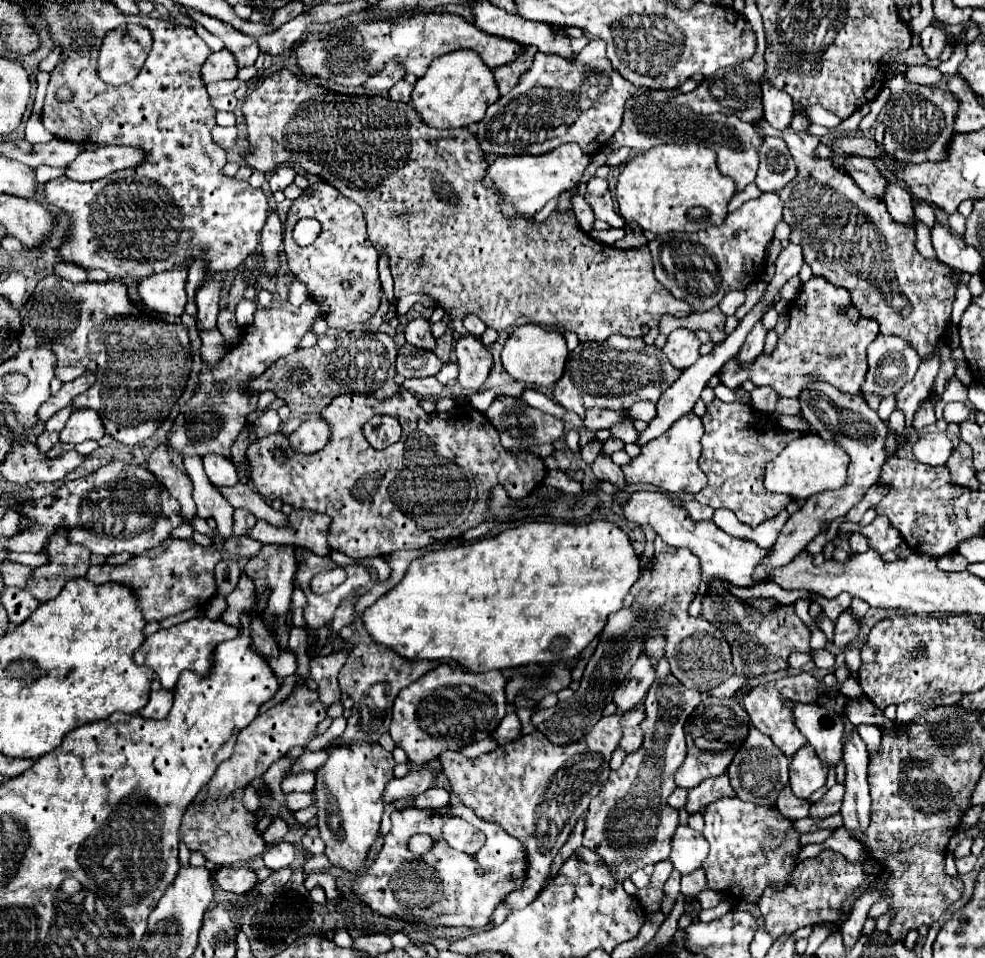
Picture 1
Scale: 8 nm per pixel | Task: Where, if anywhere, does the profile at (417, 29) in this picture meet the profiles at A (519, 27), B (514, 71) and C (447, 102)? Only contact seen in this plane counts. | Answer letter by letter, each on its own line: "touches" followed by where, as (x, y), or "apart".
A: touches (496, 35)
B: touches (511, 60)
C: touches (457, 50)

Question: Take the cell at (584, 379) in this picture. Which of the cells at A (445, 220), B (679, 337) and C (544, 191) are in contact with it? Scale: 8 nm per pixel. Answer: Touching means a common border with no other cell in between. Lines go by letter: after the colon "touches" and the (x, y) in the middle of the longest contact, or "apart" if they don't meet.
A: touches (591, 341)
B: touches (670, 361)
C: apart

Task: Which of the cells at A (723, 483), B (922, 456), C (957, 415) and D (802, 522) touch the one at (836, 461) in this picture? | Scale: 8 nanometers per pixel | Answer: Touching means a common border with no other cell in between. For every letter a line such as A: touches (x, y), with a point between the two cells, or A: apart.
A: touches (765, 468)
B: apart
C: apart
D: touches (846, 469)

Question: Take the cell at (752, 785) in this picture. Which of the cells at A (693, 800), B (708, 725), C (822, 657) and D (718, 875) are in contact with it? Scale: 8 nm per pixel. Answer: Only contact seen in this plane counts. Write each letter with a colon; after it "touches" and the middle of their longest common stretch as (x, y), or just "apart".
A: touches (730, 784)
B: touches (738, 749)
C: apart
D: touches (753, 802)

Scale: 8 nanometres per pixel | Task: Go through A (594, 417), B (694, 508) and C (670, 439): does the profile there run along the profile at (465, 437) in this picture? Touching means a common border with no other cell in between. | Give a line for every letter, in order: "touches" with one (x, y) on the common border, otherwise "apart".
A: apart
B: apart
C: apart

